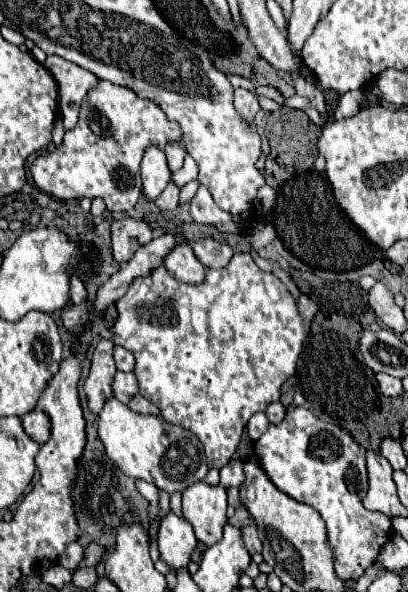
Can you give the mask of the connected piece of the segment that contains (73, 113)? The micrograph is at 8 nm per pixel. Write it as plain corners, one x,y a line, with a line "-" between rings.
56,55
48,57
44,67
52,73
52,77
58,83
58,103
60,103
64,127
72,129
78,123
80,103
84,101
84,95
88,95
88,91
92,91
92,87
96,87
98,77
94,73
78,67
76,63
70,63

